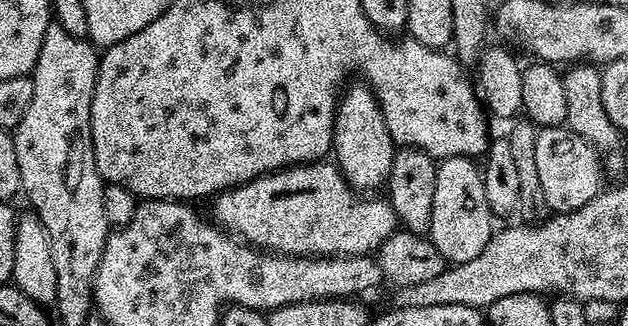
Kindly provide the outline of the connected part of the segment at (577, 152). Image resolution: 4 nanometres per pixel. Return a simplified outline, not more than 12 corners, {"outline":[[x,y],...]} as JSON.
{"outline":[[567,126],[537,137],[547,210],[564,215],[604,190],[589,141]]}

